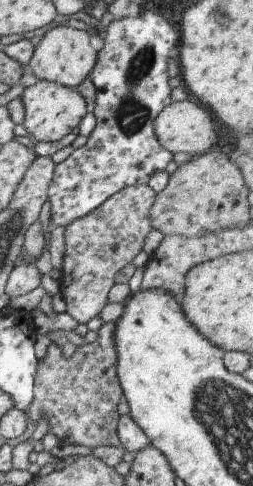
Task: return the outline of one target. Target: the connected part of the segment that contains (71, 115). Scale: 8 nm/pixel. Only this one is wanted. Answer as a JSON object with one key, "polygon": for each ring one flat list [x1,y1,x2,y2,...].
{"polygon":[[37,80,31,87,26,87,21,96,25,109,25,127,29,139,34,142,56,142,65,135,77,131,81,119,88,115,87,103,76,88,63,87,60,83]]}

